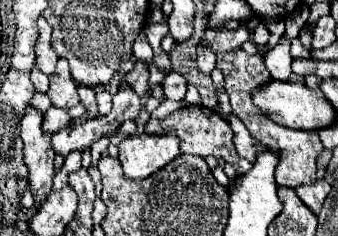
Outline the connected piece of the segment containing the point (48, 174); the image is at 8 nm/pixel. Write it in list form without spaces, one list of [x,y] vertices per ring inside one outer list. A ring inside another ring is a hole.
[[[27,107],[21,119],[21,139],[25,143],[25,163],[29,167],[29,189],[39,205],[51,191],[51,181],[55,175],[53,159],[55,151],[51,147],[51,135],[43,131],[43,113],[35,107]]]

